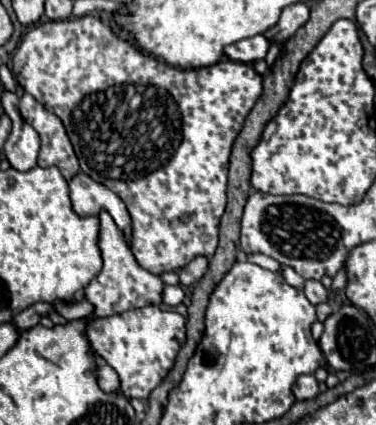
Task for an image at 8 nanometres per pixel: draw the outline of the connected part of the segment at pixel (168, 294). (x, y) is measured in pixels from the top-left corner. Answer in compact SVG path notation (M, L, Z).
M167 285L165 287L165 291L163 291L163 303L165 305L171 305L171 307L175 307L175 305L179 305L181 301L183 301L183 289L179 287L179 285L175 285L175 287L171 287L171 285Z

